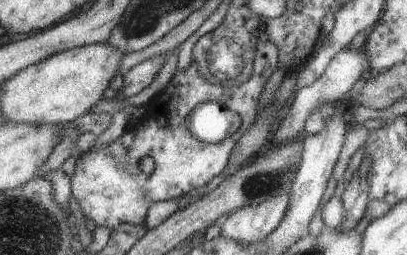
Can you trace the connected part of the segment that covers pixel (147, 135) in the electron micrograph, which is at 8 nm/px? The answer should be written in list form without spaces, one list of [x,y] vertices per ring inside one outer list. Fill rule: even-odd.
[[[259,42],[255,46],[253,52],[253,62],[251,64],[251,74],[245,82],[241,82],[239,86],[221,86],[212,85],[203,80],[195,68],[195,62],[190,62],[189,66],[184,70],[179,70],[173,75],[169,82],[158,94],[152,97],[150,102],[143,107],[141,112],[141,120],[138,128],[126,129],[116,140],[107,144],[105,148],[90,148],[85,154],[76,159],[76,167],[70,176],[70,185],[72,188],[72,197],[75,198],[81,212],[86,218],[91,218],[97,226],[107,226],[109,228],[117,228],[119,224],[129,223],[132,225],[141,225],[145,220],[145,214],[151,203],[159,200],[169,200],[186,195],[191,190],[204,186],[211,178],[221,173],[229,153],[235,144],[235,141],[245,132],[249,126],[253,124],[253,120],[257,118],[257,100],[263,84],[276,68],[277,48],[272,42]],[[204,102],[218,102],[221,106],[225,106],[225,110],[232,110],[241,117],[239,128],[223,138],[221,142],[204,143],[199,141],[186,125],[186,116],[194,106],[199,106]],[[145,157],[153,160],[154,169],[151,173],[145,175],[139,170],[139,161]]]

